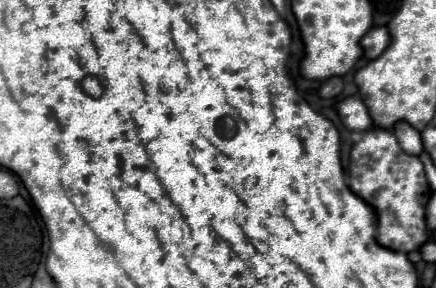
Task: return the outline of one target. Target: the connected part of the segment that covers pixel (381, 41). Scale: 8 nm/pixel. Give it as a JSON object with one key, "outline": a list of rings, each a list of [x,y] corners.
{"outline":[[[375,26],[375,28],[371,28],[365,34],[363,42],[361,42],[363,50],[365,50],[365,58],[369,58],[369,60],[377,58],[387,48],[389,42],[391,42],[391,36],[387,32],[387,26]]]}

